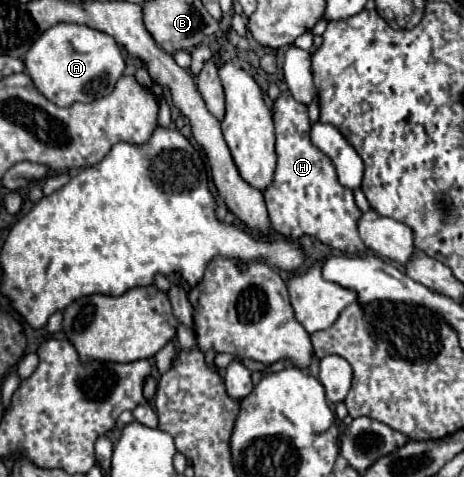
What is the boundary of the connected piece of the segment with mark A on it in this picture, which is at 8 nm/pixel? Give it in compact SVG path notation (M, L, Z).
M55 24L45 30L25 56L25 68L35 88L57 106L93 102L105 98L125 70L125 60L117 42L99 30L81 24Z

